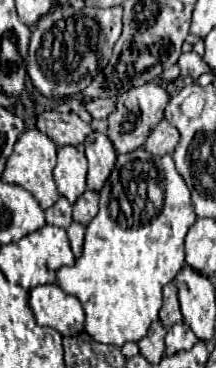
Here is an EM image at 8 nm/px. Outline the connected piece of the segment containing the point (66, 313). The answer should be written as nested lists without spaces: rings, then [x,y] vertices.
[[[43,284],[29,292],[29,306],[39,326],[51,326],[61,336],[77,336],[85,328],[85,312],[75,296],[67,296],[57,284]]]

